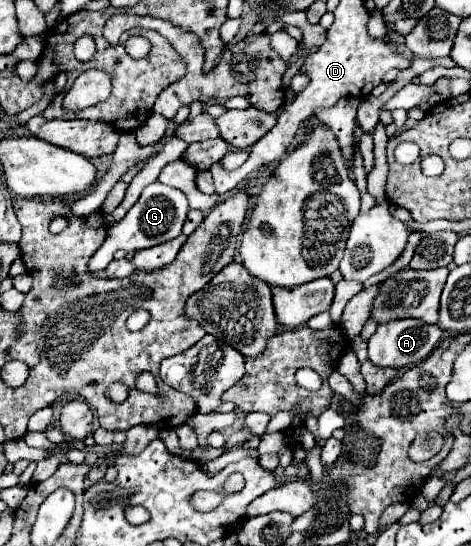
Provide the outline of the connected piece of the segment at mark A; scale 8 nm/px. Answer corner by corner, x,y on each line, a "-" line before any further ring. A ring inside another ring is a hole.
412,320
388,322
384,326
378,326
374,336
368,340
368,360
380,368
404,368
410,364
418,364
428,354
432,354
442,334
444,332
438,326
424,324
424,322
412,322

